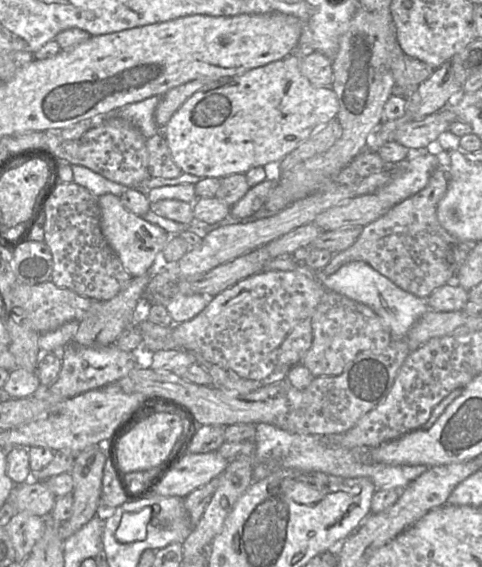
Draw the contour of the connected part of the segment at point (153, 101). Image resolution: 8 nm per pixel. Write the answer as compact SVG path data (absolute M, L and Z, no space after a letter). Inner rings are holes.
M152 96L114 110L106 114L106 116L119 117L130 121L141 131L143 136L148 139L162 132L162 128L155 122L155 111L160 100L161 96Z

